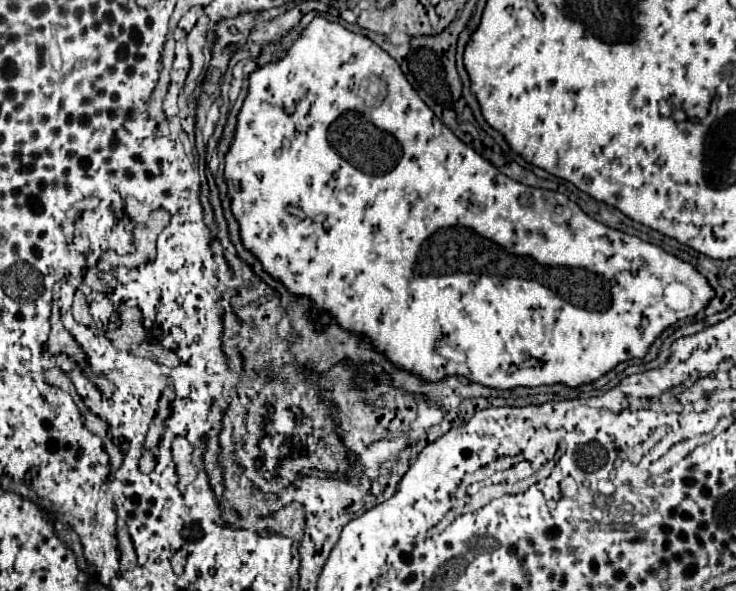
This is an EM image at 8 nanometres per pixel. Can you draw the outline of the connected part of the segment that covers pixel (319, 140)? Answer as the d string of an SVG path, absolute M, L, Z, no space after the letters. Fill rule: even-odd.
M316 16L306 26L306 30L294 40L284 58L268 62L266 66L256 68L250 74L248 96L244 98L244 104L236 116L234 140L224 160L224 182L228 186L232 214L240 224L242 244L260 260L262 270L268 272L274 280L282 282L292 296L308 298L312 302L312 318L318 318L322 314L332 316L342 330L370 338L376 352L384 354L396 368L416 374L424 382L440 382L448 376L464 376L476 384L496 390L514 390L518 386L536 388L544 384L564 384L570 388L578 388L608 374L620 362L644 358L652 342L668 326L676 324L682 318L696 316L716 296L706 276L702 276L690 262L664 252L660 246L648 244L636 236L628 236L620 230L596 222L594 218L586 216L578 208L578 204L574 204L560 192L530 188L504 176L474 148L458 140L452 130L448 130L434 116L434 112L422 102L422 98L406 80L404 72L398 68L398 62L388 52L384 52L368 36L354 34L342 24L330 22L322 16ZM366 78L372 78L372 102L366 100L362 90L362 82ZM670 282L684 282L686 286L690 286L690 310L676 312L664 304L662 292ZM440 346L450 346L452 350L462 352L466 360L456 362L446 360L446 356L438 356L436 350Z

